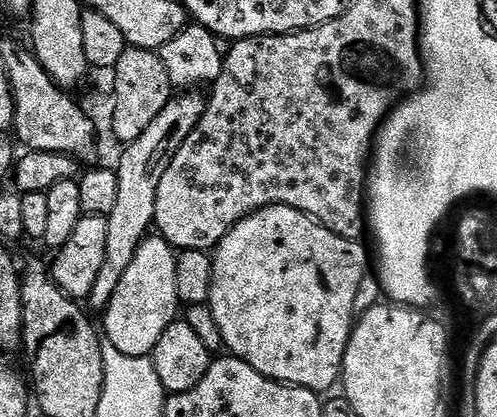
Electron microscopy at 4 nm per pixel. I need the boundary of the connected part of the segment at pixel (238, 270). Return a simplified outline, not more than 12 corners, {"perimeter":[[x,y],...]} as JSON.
{"perimeter":[[290,207],[211,255],[224,350],[338,386],[371,267]]}

